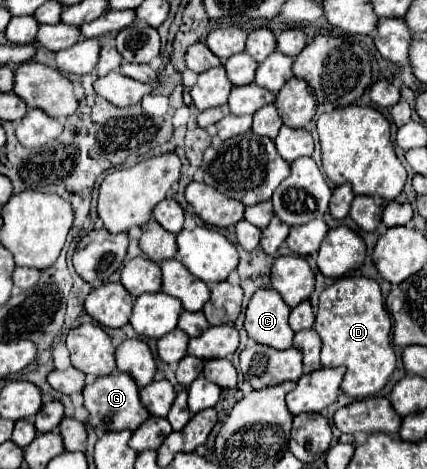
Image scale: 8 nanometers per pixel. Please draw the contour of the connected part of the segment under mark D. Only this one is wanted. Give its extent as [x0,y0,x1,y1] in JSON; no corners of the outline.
[314,276,396,400]

